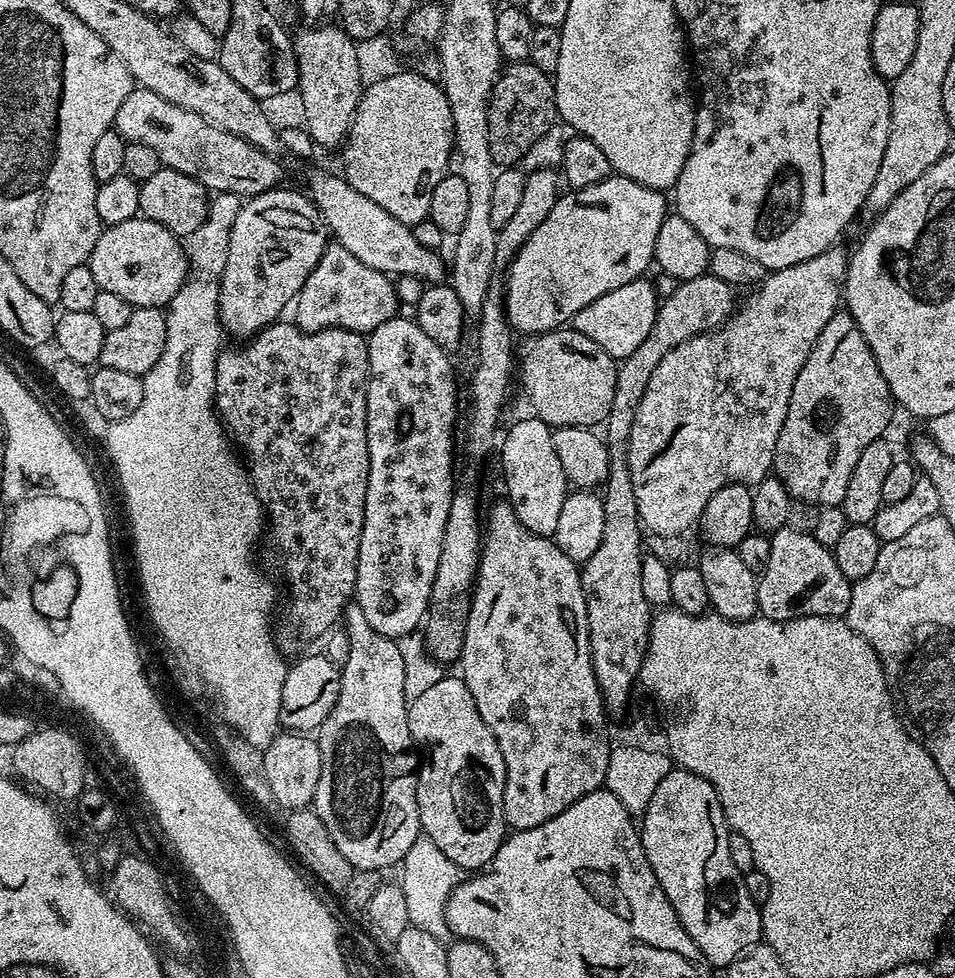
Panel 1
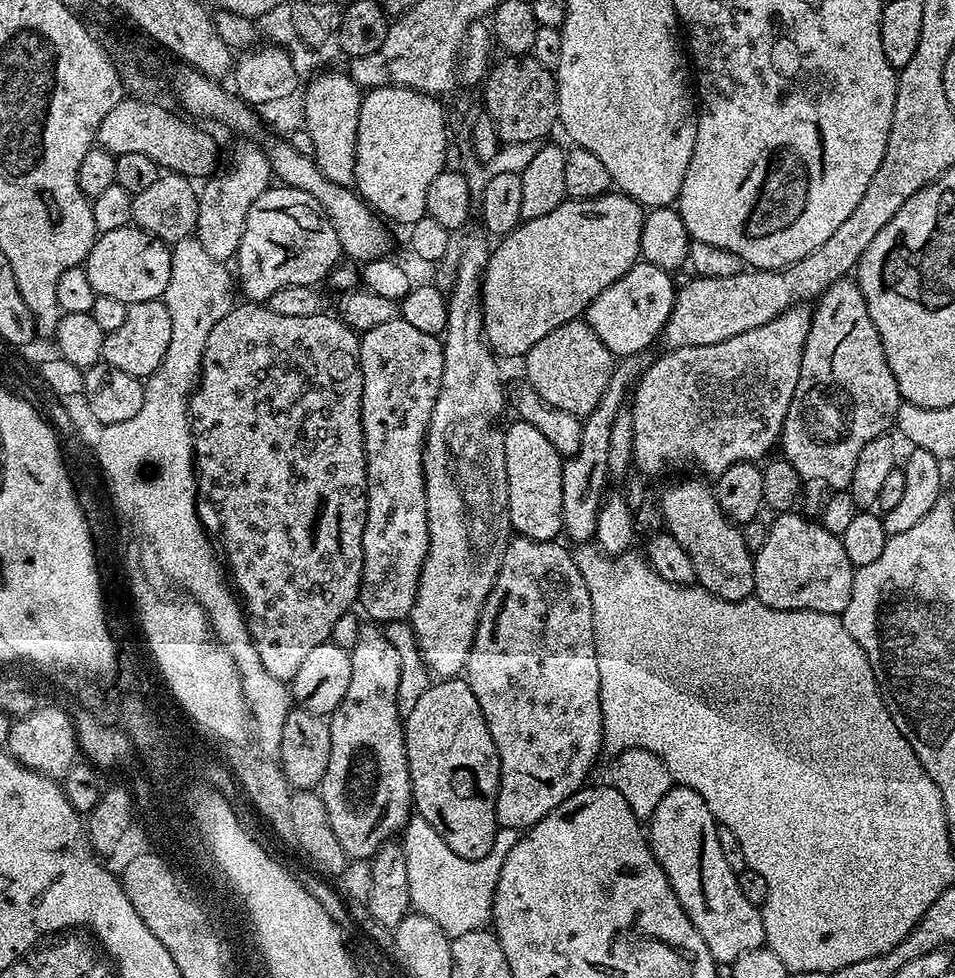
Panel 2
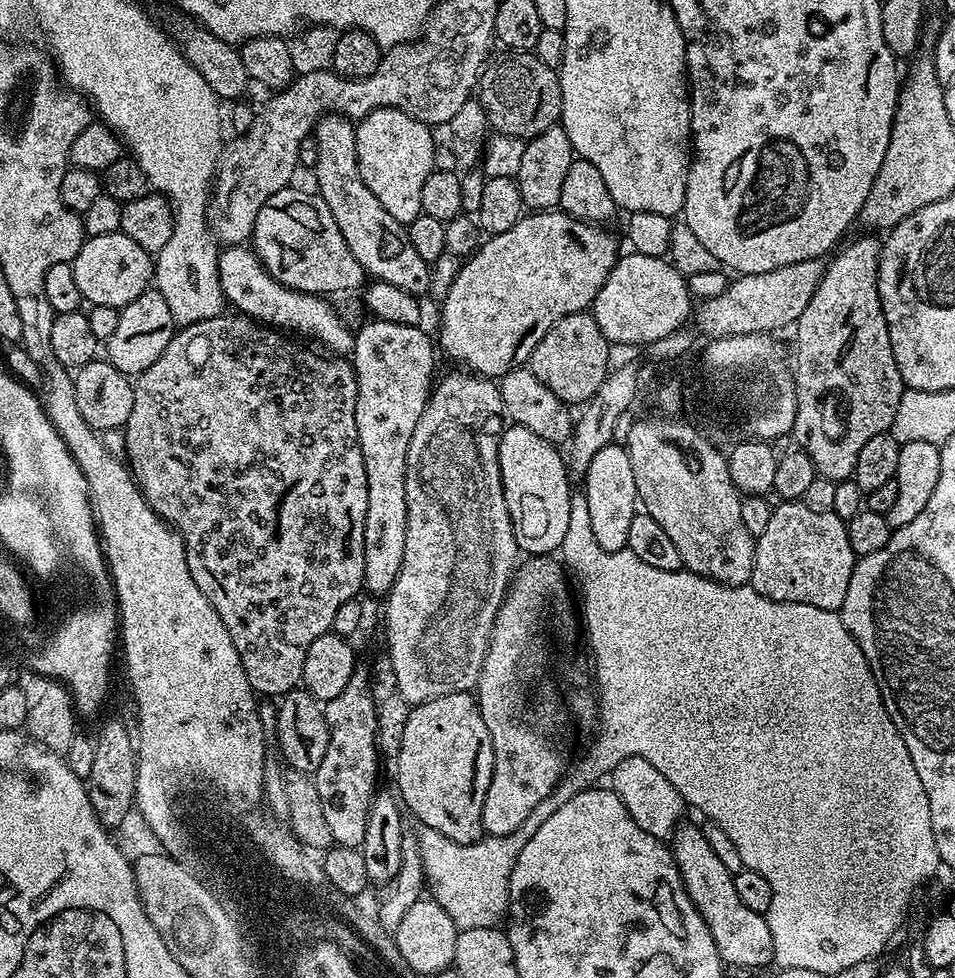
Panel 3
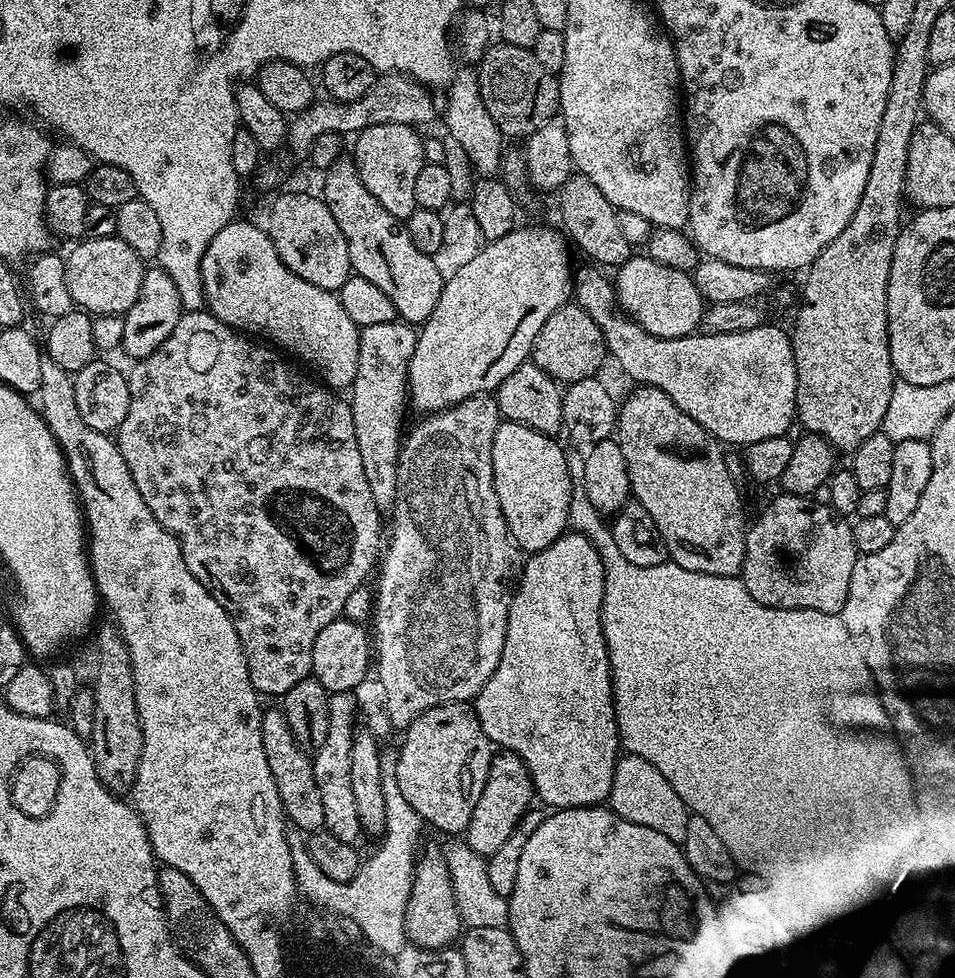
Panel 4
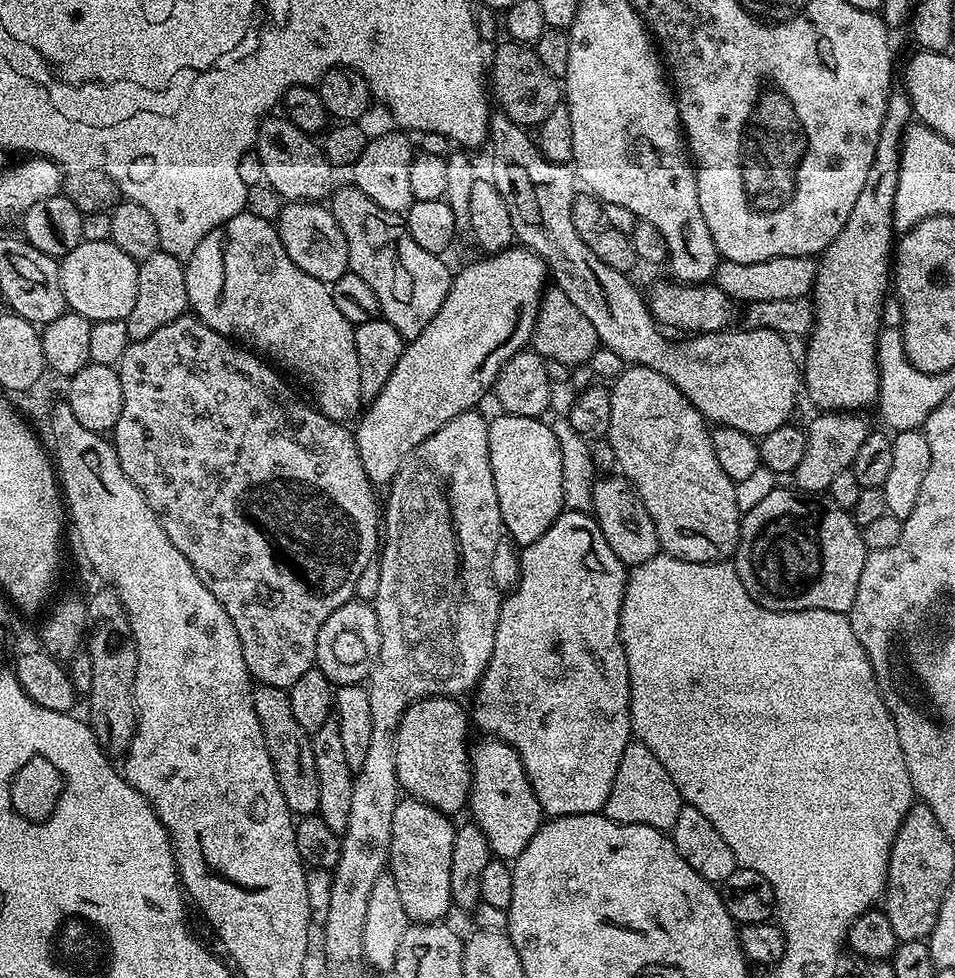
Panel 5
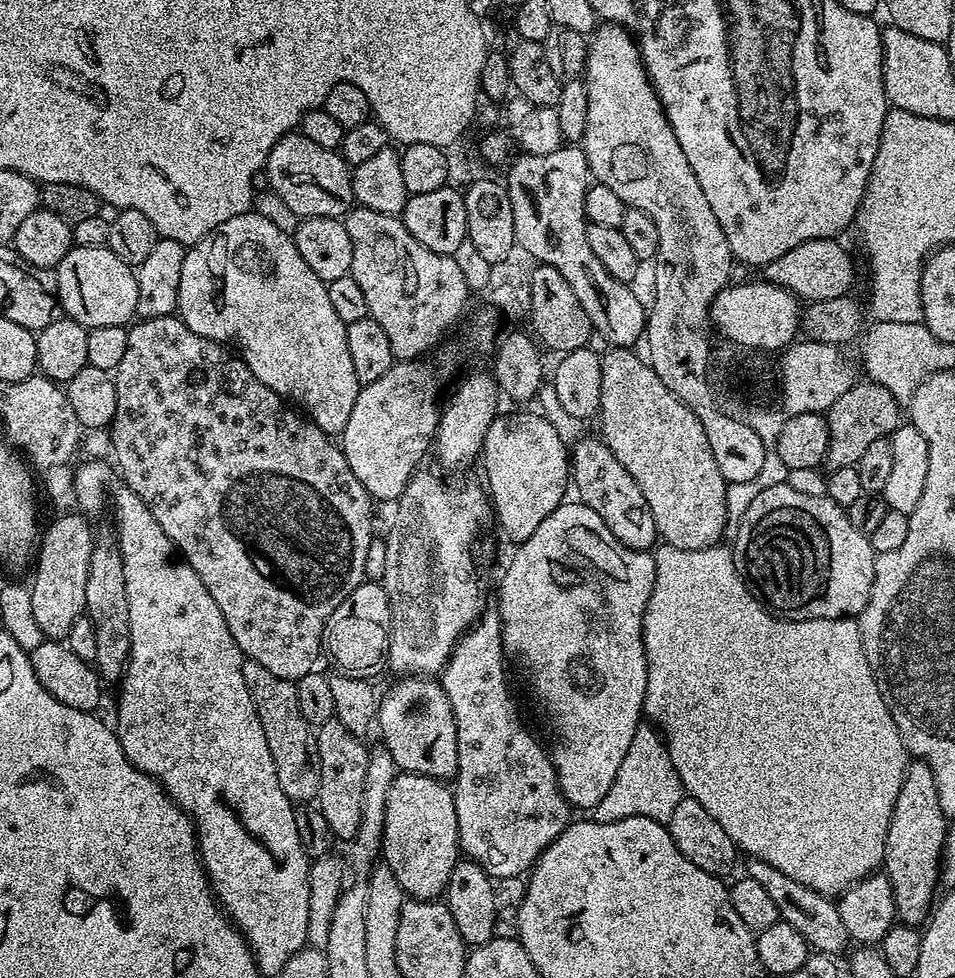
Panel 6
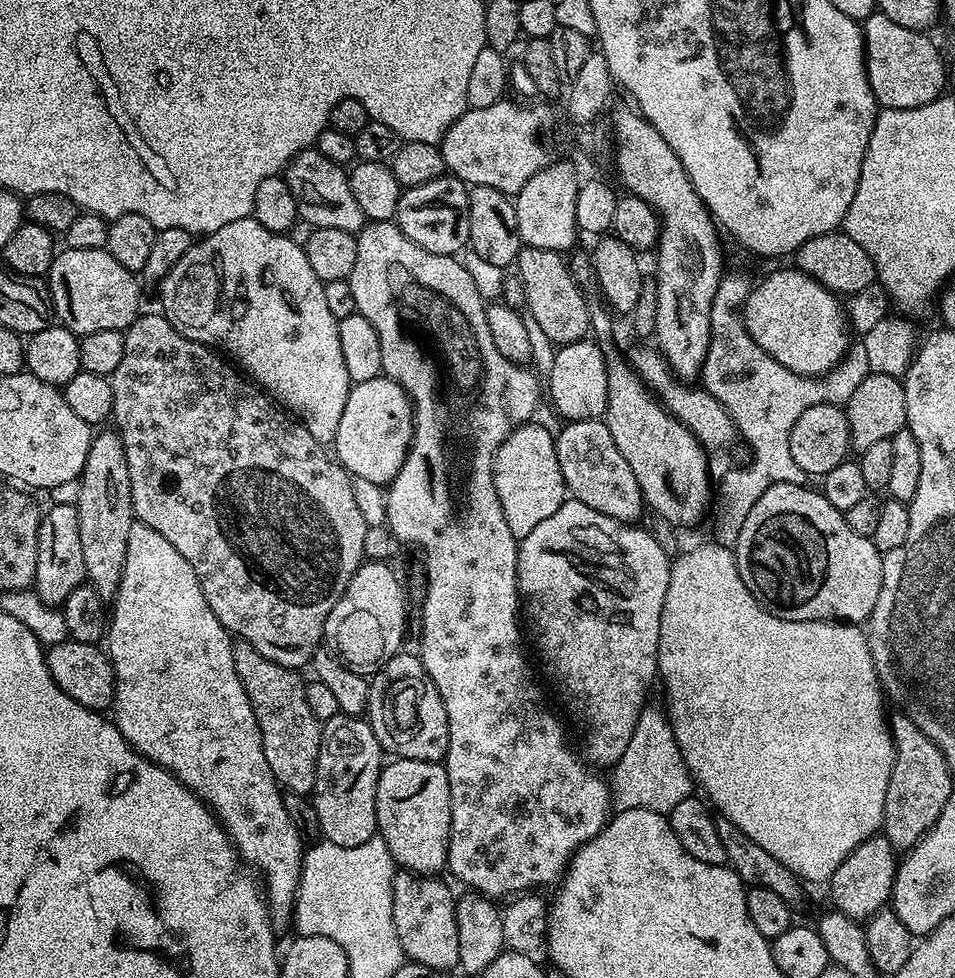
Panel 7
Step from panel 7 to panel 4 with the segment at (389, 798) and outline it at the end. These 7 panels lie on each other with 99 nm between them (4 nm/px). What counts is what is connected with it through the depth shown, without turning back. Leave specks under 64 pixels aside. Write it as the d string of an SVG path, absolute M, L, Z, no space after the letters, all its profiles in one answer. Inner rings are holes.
M428 848L425 852L423 849L416 858L410 898L406 902L408 939L418 948L447 948L461 935L461 932L461 918L455 892L452 889L452 880L447 870L445 853L436 848Z

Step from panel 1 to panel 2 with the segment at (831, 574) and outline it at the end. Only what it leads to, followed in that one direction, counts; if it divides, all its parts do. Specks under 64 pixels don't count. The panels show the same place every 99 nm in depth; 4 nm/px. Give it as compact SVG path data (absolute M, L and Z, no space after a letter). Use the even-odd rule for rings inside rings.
M789 510L775 517L776 521L768 524L768 537L762 547L754 553L754 596L774 610L810 610L825 612L831 616L842 614L850 602L853 566L842 550L840 537L830 534L815 519L807 520L799 516L799 511Z

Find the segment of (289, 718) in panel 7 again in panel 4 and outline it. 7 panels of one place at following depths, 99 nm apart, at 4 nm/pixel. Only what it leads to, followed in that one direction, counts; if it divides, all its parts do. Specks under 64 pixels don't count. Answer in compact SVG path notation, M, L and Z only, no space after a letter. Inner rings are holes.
M279 707L263 709L262 750L266 754L266 762L270 762L270 774L274 774L274 786L278 786L278 798L284 807L284 815L304 831L311 834L324 828L322 814L322 794L318 794L318 782L314 782L312 756L294 738L290 724L286 722L286 714Z

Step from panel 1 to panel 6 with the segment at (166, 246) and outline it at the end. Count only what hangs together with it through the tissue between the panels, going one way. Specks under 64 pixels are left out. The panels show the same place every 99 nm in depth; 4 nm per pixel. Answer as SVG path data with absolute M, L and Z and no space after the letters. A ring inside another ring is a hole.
M73 246L54 271L63 315L69 320L76 320L83 328L127 325L136 316L138 282L133 265L122 262L122 258L118 258L118 254L111 252L107 246Z

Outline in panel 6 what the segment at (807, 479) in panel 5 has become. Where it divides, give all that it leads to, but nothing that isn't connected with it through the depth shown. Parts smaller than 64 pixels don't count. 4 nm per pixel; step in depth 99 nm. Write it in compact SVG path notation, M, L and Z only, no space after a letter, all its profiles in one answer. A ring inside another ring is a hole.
M858 382L842 398L838 398L828 407L826 413L828 421L828 457L826 464L829 469L842 466L856 467L858 458L862 458L864 451L878 442L878 438L891 436L892 431L902 423L902 404L886 390L886 386L878 386L871 382Z

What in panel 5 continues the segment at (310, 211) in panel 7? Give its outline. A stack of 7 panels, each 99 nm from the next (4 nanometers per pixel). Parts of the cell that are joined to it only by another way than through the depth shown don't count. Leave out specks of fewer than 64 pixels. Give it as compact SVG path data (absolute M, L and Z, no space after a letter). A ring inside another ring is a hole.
M269 114L261 119L254 145L254 156L260 159L260 172L268 179L269 186L288 202L320 202L331 197L334 167L324 157L321 145L284 114L276 115Z

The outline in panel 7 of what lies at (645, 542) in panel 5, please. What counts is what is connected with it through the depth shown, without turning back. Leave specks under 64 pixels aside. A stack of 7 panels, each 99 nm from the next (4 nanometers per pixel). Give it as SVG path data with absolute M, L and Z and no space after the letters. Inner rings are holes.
M603 419L570 420L563 426L565 428L555 433L554 439L567 495L590 506L590 510L598 510L598 514L606 514L624 524L639 521L636 519L646 512L646 505L638 478L634 478L626 458L622 458L618 446L614 446L614 438L610 438L610 430Z

